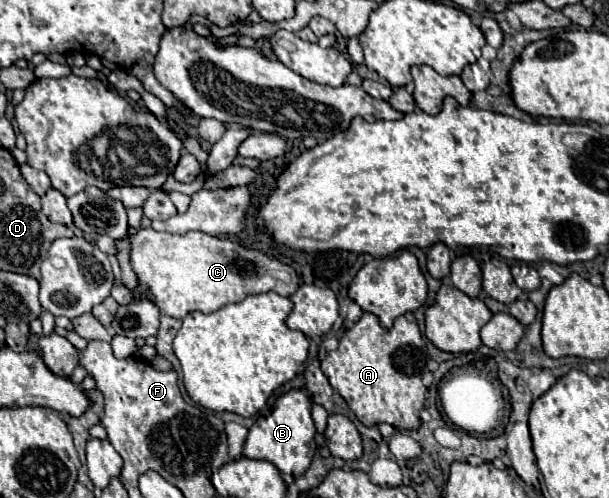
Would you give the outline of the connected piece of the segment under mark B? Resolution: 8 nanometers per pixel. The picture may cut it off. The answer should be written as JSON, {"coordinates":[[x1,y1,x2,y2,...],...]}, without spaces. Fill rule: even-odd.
{"coordinates":[[292,389,276,399,270,415,260,415,256,423,250,427,246,443,244,443,244,457,248,459,266,459,272,465,276,465,282,473,288,475,302,475,314,457,316,451,316,427,310,415,312,401,308,395,304,395,298,389]]}

